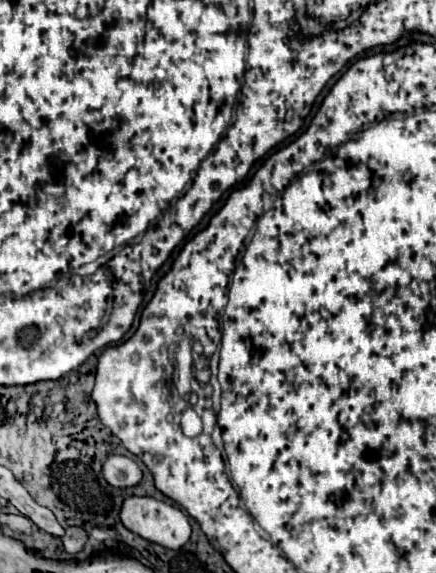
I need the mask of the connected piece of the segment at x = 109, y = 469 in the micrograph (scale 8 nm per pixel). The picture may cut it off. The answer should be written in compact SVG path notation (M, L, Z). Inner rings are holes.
M109 456L103 464L103 478L115 488L137 486L143 478L141 468L127 456Z

